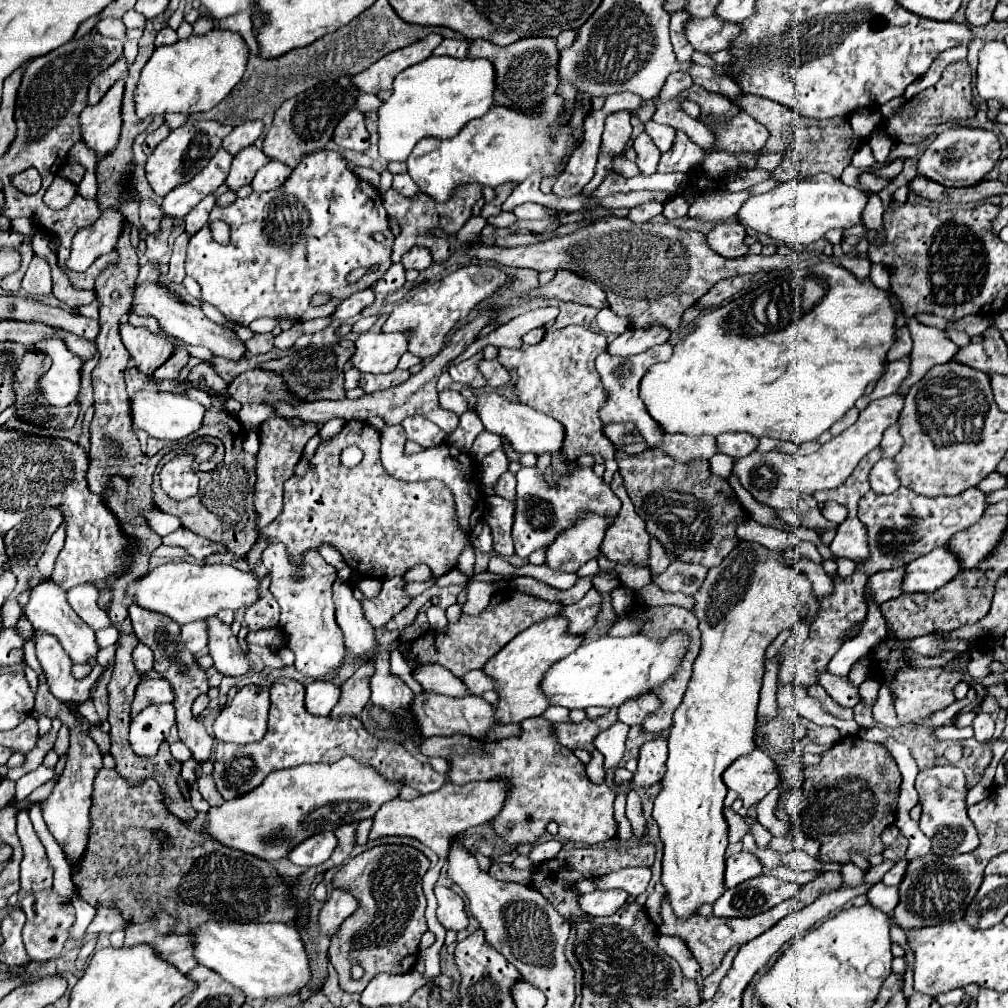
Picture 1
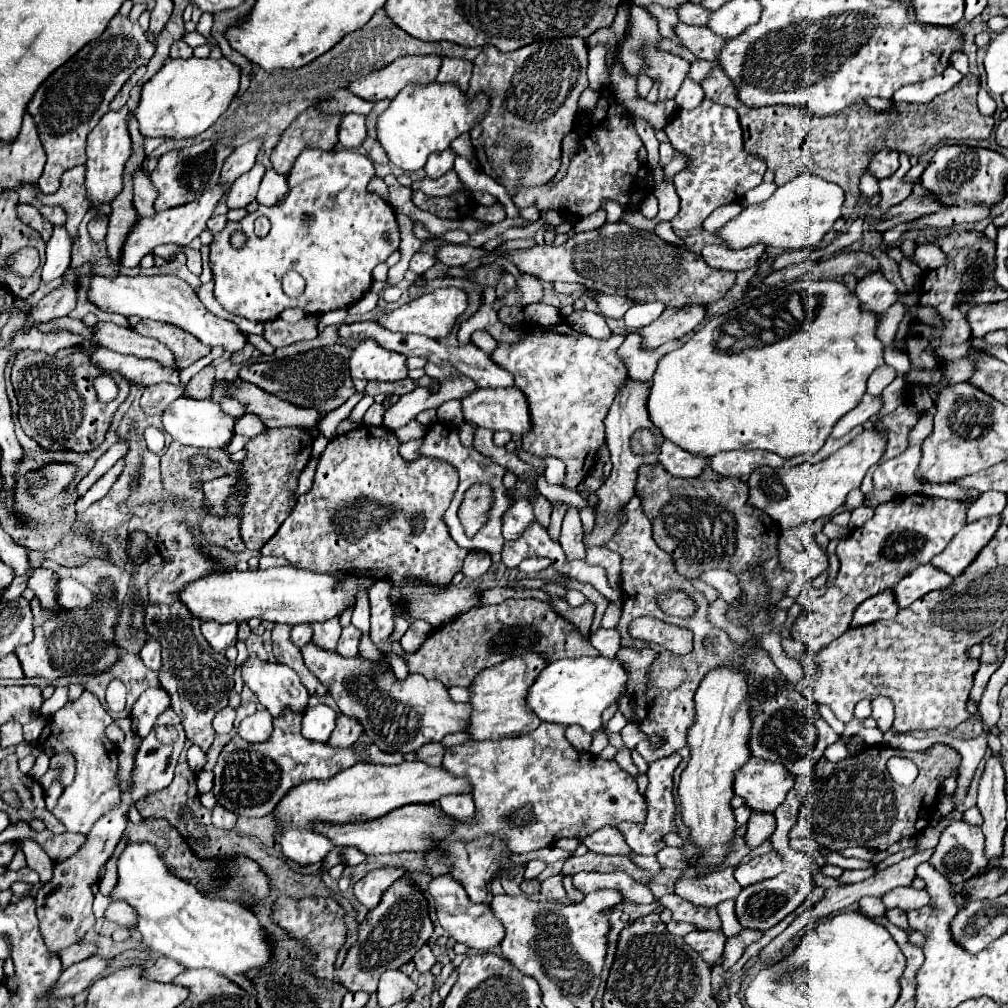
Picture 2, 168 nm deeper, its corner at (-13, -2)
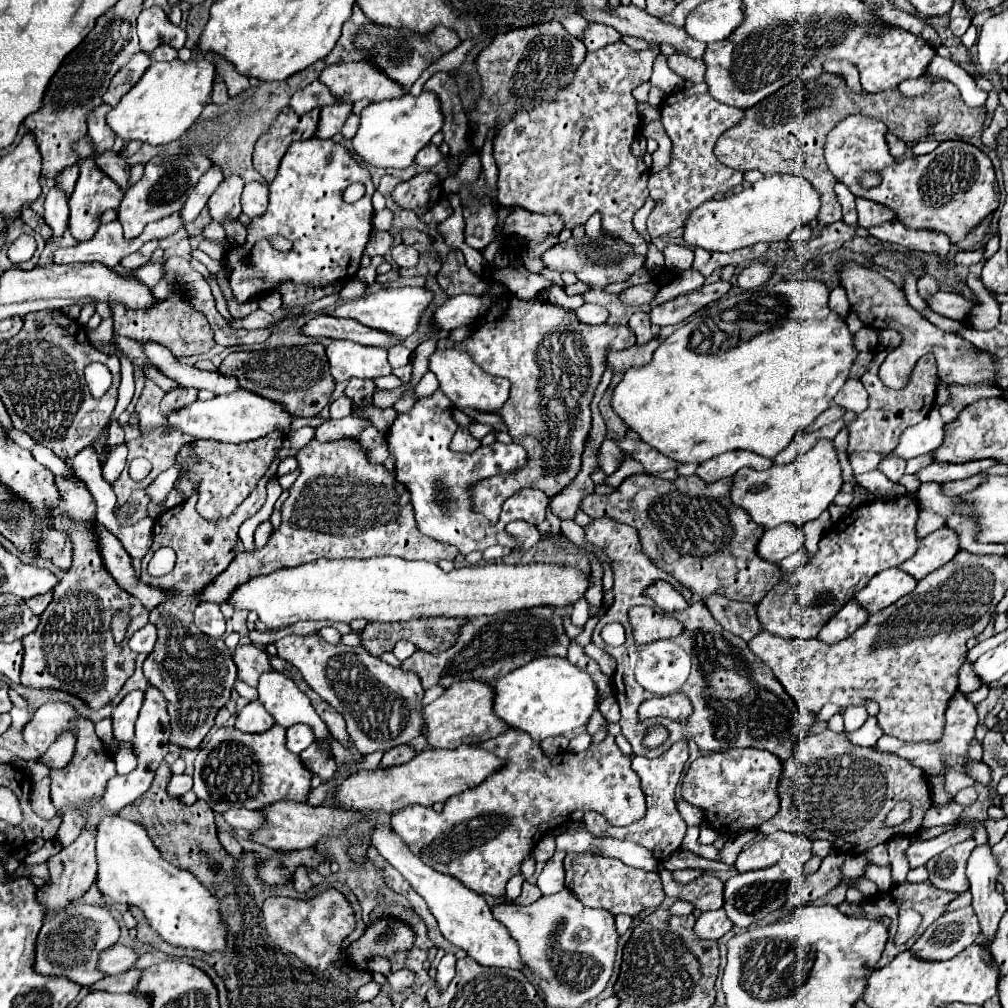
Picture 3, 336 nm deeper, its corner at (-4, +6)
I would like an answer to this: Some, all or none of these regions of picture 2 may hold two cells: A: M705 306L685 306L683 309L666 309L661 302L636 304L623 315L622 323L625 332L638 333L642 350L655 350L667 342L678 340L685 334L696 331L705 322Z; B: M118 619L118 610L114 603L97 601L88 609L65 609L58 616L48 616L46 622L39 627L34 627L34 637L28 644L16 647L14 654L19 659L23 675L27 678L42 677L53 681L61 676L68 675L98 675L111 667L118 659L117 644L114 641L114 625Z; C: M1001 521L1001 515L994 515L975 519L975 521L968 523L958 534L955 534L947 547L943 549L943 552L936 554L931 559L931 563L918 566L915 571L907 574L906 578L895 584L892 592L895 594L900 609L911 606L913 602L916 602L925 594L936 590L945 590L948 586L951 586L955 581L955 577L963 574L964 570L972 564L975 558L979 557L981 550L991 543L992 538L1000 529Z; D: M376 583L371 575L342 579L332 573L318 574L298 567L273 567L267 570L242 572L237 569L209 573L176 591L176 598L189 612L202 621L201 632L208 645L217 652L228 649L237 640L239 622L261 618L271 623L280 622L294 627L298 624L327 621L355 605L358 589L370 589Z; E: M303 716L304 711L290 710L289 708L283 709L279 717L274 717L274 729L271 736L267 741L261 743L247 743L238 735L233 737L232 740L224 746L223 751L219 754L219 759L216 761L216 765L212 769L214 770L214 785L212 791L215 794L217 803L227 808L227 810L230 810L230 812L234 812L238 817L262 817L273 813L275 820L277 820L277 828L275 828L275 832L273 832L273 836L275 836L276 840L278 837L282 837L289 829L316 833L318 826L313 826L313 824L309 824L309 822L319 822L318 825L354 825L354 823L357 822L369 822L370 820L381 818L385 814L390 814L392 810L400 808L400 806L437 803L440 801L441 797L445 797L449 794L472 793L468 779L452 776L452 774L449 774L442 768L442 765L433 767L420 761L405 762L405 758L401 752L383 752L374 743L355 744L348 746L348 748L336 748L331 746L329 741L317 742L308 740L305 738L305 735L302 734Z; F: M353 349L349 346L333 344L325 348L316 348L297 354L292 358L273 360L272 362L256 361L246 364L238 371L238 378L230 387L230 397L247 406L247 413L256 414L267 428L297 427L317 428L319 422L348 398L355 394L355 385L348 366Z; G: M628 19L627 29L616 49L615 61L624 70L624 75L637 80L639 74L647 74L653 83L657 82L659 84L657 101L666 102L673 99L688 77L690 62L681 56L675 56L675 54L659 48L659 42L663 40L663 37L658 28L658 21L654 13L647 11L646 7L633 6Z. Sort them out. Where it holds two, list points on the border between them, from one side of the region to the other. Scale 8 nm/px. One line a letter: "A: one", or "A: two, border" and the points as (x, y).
A: two, border (666, 309), (651, 321), (638, 332)
B: one
C: two, border (929, 563), (946, 570), (954, 577)
D: two, border (202, 622), (207, 620), (222, 622), (233, 620), (237, 623)
E: two, border (403, 760), (398, 764), (358, 762), (326, 778), (306, 779), (293, 785), (272, 812)
F: two, border (238, 377), (254, 383), (268, 392), (275, 393), (295, 405), (314, 407), (325, 414)
G: one

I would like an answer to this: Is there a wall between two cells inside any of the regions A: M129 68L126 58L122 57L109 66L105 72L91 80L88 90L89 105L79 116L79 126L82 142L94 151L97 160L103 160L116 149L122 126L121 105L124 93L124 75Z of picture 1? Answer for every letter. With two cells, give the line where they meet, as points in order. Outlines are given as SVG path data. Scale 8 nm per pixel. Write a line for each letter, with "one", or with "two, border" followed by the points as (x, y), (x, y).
A: two, border (123, 77), (120, 77), (95, 104), (89, 105)

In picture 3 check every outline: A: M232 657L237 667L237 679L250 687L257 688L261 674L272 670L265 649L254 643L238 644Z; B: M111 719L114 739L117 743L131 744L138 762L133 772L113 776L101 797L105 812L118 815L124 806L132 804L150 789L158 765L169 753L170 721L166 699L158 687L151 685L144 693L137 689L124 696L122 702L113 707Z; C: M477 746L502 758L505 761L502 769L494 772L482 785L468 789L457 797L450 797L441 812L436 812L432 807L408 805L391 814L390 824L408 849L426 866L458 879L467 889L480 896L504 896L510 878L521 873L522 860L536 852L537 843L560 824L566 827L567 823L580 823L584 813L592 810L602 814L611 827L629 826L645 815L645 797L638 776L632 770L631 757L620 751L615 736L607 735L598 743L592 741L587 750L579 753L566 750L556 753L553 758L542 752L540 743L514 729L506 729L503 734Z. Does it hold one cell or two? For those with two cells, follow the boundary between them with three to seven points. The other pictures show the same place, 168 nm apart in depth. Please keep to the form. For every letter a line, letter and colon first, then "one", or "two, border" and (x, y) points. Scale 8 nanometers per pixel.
A: one
B: two, border (143, 693), (141, 705), (134, 722), (134, 735), (130, 741), (131, 743)
C: one

